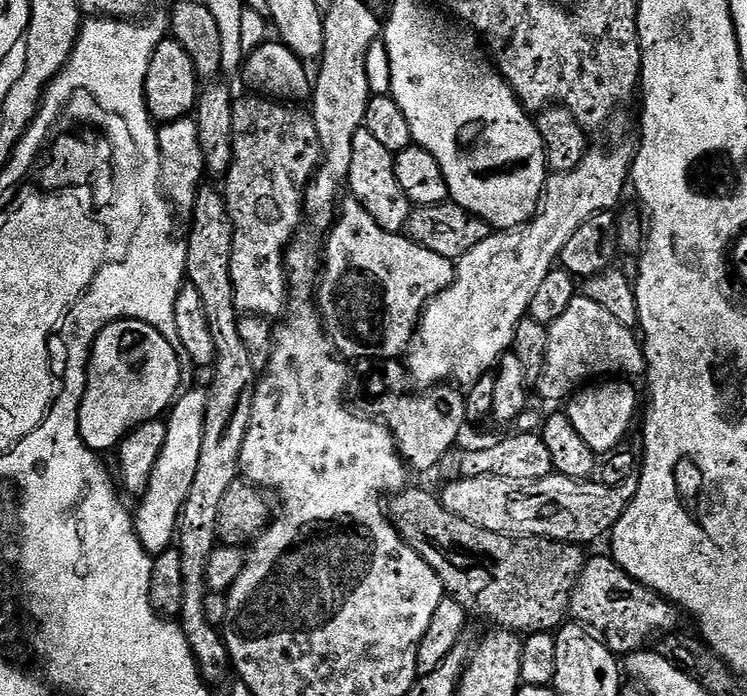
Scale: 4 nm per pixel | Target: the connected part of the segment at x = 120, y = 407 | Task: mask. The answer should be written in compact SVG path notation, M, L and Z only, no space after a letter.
M119 320L98 334L92 347L92 358L88 362L88 371L84 381L84 397L80 407L80 437L86 446L97 454L105 454L117 447L120 441L140 424L159 420L164 411L172 404L176 391L180 388L180 368L176 348L166 342L154 326L141 320Z

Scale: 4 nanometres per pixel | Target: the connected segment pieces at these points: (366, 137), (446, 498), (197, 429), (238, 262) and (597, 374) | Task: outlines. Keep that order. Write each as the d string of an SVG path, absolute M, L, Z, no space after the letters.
M360 128L358 134L354 134L354 154L350 158L346 184L349 189L352 187L351 195L367 210L370 218L382 226L382 230L403 233L414 206L406 198L402 186L398 186L398 177L394 174L395 161L395 155L379 144L370 130Z
M559 474L537 480L468 476L456 478L453 484L446 485L439 497L450 514L458 514L458 518L466 518L466 522L482 526L482 530L494 530L494 534L589 546L611 533L630 506L639 485L636 478L618 486L606 486L592 478L575 480Z
M204 390L188 392L176 404L172 417L167 417L166 446L154 462L150 482L139 497L140 509L135 509L134 523L142 546L149 554L169 551L176 539L176 523L186 502L188 488L198 471L198 458L202 454L202 426L206 422L208 393Z
M244 94L232 105L234 138L232 165L222 184L224 203L234 222L234 250L230 258L230 278L234 282L236 311L250 316L280 318L285 315L288 298L286 253L288 245L301 231L304 215L304 192L320 166L320 139L311 115L300 106L269 100L255 94Z
M578 294L558 322L548 325L546 362L538 381L544 400L567 401L577 390L601 378L633 378L645 371L644 350L637 333L622 326L598 302Z

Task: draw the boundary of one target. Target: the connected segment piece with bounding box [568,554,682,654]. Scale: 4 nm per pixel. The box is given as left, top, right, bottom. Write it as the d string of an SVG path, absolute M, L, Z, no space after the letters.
M589 555L584 562L584 569L578 578L578 582L572 591L570 606L568 607L571 619L583 628L588 629L594 636L600 637L607 648L617 654L627 654L630 652L639 652L645 647L648 639L659 637L661 634L667 634L677 627L676 624L682 617L681 609L664 597L659 596L657 592L651 590L642 582L630 578L622 566L612 559L611 555L604 556Z

